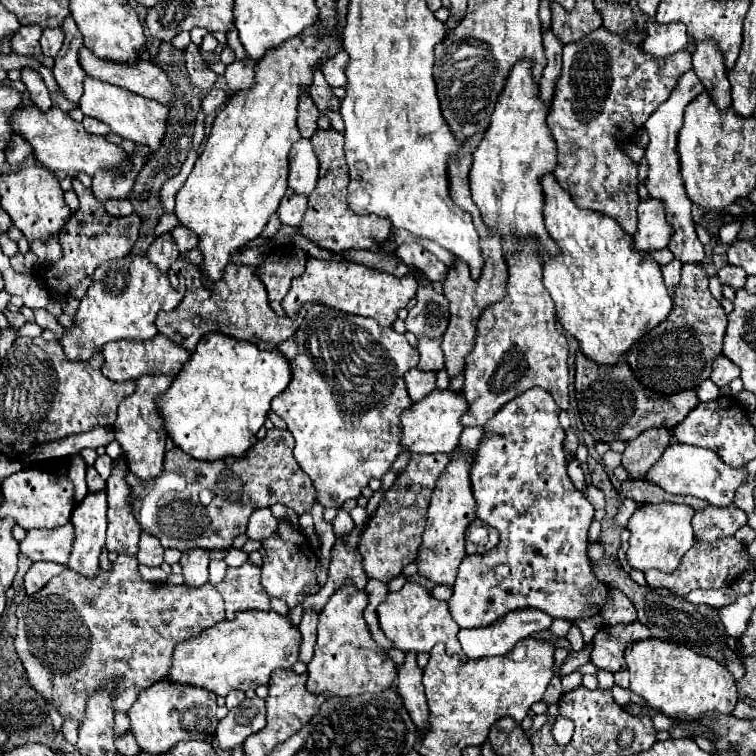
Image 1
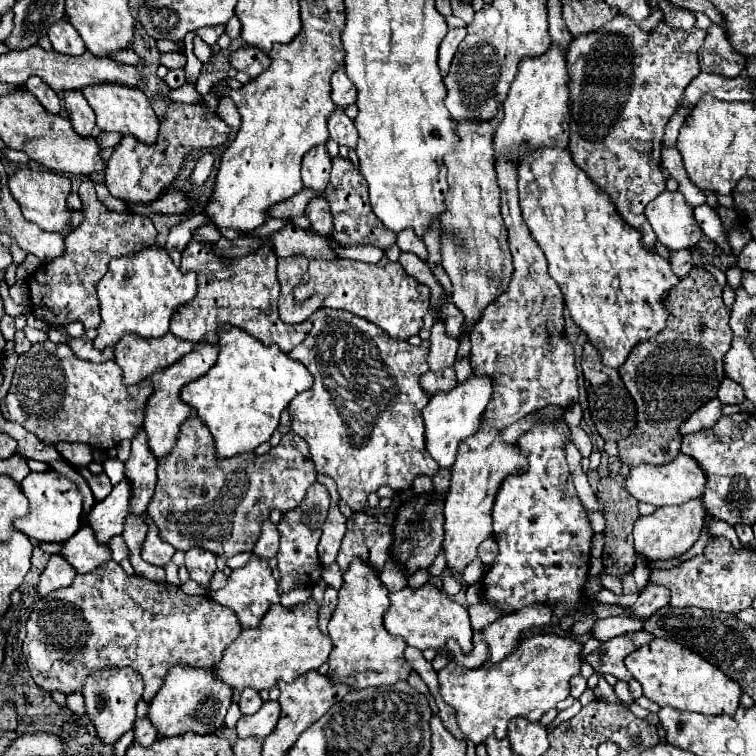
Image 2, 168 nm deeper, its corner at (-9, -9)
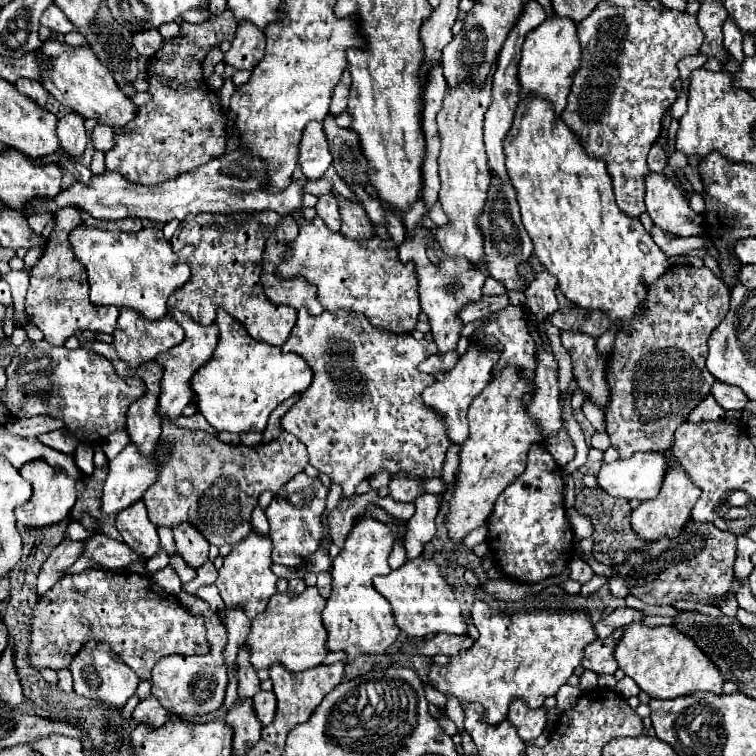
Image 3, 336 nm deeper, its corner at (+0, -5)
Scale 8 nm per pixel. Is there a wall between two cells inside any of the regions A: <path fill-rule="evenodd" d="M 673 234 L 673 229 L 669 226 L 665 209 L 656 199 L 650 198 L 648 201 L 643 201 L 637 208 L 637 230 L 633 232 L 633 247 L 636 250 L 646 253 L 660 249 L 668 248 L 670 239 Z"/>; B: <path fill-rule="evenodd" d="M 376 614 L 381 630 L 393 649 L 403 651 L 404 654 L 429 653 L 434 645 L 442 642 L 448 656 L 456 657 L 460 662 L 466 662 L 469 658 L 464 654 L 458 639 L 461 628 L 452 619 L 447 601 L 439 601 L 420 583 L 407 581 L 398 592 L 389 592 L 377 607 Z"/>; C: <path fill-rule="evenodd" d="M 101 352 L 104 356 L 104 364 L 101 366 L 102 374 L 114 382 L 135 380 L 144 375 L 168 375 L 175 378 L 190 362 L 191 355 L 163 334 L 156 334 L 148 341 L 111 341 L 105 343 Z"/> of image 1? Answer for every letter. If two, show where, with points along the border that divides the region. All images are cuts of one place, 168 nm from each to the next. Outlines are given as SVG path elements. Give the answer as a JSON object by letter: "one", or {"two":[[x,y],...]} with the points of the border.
{"A":"one","B":"one","C":"one"}

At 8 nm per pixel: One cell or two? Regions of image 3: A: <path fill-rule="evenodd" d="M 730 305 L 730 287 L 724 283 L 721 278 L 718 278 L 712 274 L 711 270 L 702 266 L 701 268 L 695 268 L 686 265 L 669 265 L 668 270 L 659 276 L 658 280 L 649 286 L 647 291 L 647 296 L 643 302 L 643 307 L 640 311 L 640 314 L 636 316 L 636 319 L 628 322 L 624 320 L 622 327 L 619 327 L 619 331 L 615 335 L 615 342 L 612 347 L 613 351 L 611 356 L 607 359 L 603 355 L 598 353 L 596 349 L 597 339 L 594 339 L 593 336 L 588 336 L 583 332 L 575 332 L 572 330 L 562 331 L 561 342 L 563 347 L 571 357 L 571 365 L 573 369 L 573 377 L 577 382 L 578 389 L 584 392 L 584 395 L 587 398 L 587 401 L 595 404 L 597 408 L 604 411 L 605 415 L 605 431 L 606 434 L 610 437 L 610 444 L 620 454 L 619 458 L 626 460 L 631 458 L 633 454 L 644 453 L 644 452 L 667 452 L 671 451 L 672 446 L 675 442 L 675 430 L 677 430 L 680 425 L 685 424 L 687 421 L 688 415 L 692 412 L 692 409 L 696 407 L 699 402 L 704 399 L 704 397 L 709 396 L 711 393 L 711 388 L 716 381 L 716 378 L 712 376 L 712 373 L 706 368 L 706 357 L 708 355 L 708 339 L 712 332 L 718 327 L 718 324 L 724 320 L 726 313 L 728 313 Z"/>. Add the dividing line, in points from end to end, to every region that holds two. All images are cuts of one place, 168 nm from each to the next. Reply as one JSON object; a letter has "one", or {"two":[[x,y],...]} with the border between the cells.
{"A":{"two":[[607,359],[604,371],[610,394],[605,411]]}}

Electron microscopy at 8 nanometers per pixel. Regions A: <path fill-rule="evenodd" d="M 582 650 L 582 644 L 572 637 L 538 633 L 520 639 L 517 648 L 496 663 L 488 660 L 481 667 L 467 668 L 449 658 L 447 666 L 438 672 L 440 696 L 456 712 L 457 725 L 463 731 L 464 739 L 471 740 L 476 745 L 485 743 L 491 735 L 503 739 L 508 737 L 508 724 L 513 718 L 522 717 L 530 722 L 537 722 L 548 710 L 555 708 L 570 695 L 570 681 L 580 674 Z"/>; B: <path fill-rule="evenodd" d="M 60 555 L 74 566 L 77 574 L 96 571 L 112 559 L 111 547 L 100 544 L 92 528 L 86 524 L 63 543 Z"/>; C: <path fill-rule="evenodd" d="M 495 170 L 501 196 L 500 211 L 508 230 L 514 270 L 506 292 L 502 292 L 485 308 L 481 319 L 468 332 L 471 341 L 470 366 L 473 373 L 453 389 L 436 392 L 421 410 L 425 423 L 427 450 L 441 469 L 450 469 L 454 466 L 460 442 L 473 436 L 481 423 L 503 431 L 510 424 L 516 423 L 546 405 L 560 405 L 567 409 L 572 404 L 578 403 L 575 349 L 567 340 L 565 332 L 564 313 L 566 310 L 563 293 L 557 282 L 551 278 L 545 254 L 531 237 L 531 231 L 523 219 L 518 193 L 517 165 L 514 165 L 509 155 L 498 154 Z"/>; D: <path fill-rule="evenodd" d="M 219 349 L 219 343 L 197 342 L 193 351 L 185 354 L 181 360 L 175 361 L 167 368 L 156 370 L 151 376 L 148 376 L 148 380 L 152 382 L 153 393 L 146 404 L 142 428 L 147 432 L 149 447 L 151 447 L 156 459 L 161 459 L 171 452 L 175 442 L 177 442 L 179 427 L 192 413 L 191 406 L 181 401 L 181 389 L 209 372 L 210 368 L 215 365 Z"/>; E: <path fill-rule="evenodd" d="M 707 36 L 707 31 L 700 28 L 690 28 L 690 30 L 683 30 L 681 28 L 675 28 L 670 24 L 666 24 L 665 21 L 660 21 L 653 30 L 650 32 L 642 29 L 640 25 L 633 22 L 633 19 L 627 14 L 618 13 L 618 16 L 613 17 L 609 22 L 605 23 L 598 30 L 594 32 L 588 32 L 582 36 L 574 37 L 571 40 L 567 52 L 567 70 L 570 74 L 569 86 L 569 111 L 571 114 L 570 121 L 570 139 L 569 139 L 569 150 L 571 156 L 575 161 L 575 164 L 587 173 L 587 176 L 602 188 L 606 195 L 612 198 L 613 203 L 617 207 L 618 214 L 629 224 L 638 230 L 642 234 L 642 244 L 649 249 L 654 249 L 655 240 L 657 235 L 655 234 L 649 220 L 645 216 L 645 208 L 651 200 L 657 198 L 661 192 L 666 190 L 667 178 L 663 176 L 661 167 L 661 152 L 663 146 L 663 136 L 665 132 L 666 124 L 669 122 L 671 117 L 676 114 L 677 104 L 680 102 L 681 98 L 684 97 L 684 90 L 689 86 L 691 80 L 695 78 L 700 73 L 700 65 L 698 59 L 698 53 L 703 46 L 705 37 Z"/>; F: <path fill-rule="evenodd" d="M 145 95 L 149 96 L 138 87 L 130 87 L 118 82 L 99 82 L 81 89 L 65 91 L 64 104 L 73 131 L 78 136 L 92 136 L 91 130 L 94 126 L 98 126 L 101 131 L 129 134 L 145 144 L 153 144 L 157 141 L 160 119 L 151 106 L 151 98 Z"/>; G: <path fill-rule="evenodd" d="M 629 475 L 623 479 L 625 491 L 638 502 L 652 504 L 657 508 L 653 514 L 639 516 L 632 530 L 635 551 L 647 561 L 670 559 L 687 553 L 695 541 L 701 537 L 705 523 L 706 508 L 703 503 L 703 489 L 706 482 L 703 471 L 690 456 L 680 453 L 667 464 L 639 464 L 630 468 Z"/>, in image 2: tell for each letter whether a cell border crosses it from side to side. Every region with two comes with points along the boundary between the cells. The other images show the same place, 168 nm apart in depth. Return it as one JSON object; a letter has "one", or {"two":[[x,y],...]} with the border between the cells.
{"A":"one","B":"one","C":{"two":[[473,373],[487,374],[492,379],[492,393],[481,415],[482,422]]},"D":"one","E":"one","F":{"two":[[80,89],[80,94],[95,116],[96,125]]},"G":{"two":[[702,497],[697,496],[683,503],[663,505],[657,508]]}}

